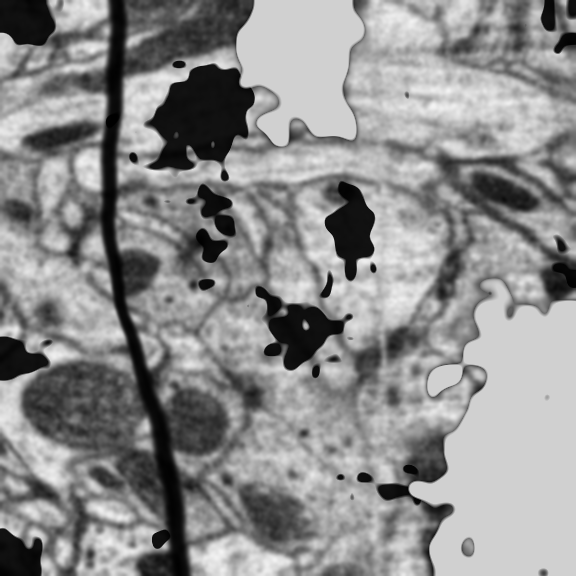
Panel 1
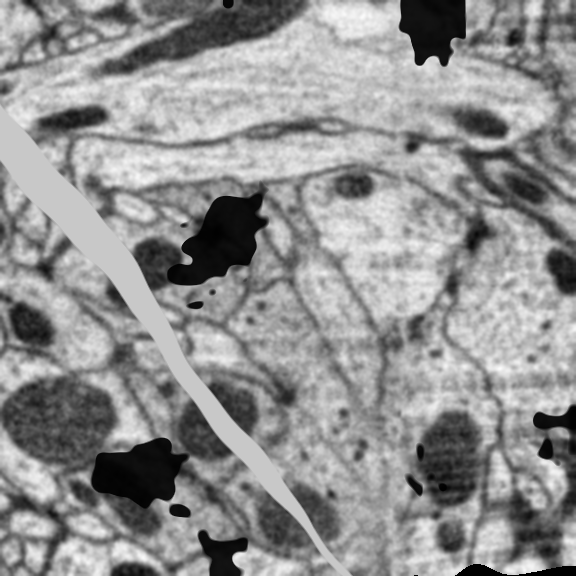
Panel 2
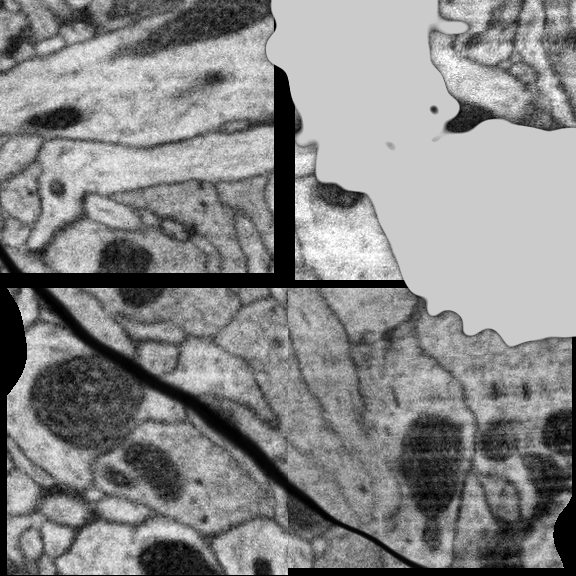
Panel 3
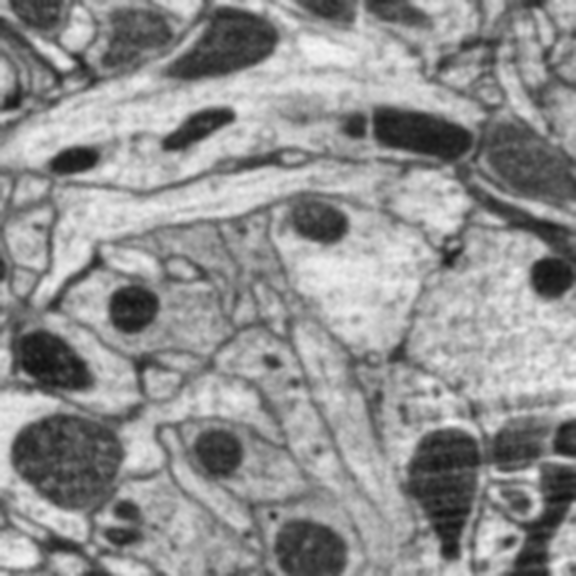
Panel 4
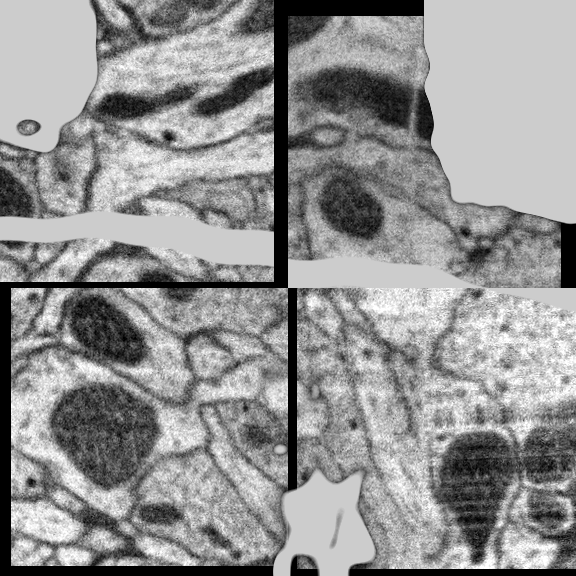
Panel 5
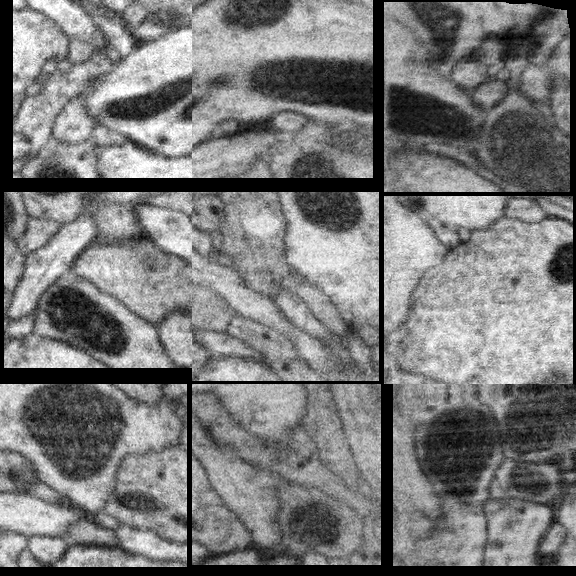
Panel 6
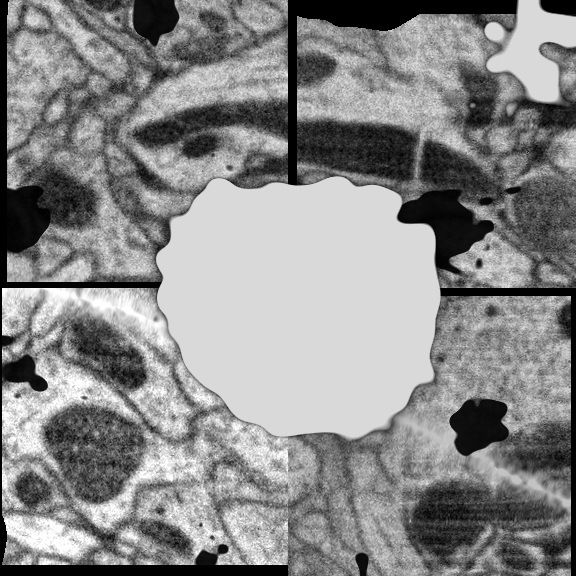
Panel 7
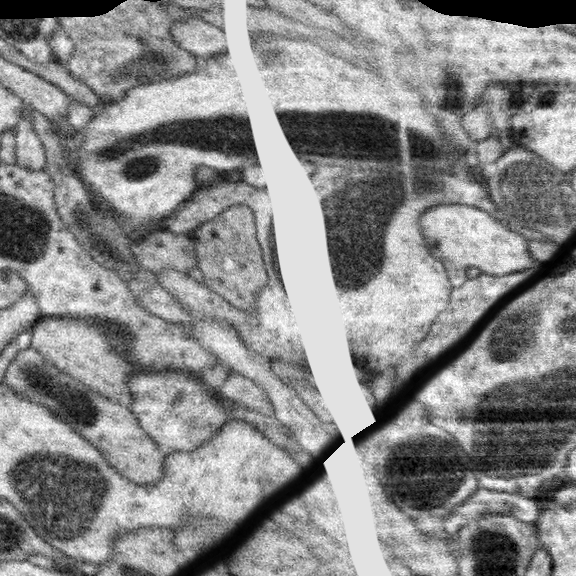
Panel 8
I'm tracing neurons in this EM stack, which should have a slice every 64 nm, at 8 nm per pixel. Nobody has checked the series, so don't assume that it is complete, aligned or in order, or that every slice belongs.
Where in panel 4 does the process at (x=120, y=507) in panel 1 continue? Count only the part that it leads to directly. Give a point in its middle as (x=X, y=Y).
(x=111, y=564)

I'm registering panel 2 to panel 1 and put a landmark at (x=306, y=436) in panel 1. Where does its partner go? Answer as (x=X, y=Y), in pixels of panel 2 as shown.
(x=330, y=428)

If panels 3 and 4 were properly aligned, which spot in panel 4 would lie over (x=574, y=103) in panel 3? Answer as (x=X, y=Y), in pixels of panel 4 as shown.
(x=549, y=121)

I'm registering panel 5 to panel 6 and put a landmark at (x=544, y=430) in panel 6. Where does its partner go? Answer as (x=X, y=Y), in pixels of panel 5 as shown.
(x=562, y=460)

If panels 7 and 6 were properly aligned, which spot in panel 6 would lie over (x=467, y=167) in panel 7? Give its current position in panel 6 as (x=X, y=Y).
(x=434, y=107)

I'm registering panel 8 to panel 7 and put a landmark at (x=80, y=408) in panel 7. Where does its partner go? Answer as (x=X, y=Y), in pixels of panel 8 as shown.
(x=32, y=449)

